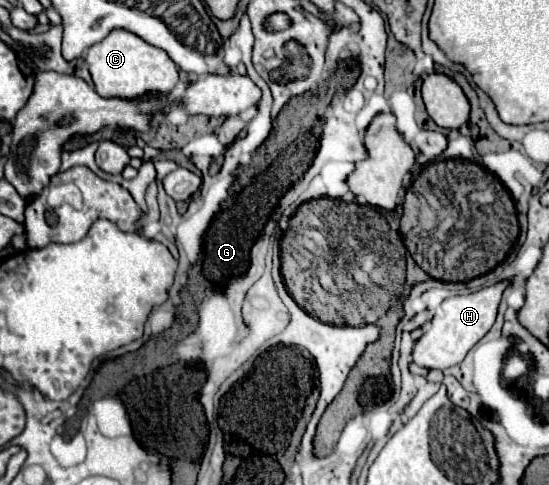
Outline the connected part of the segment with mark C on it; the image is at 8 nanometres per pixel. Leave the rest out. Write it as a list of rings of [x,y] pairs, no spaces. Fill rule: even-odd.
[[[120,28],[112,30],[102,42],[90,46],[84,60],[88,62],[96,92],[106,98],[140,98],[152,90],[170,94],[178,82],[178,68],[164,50]]]

